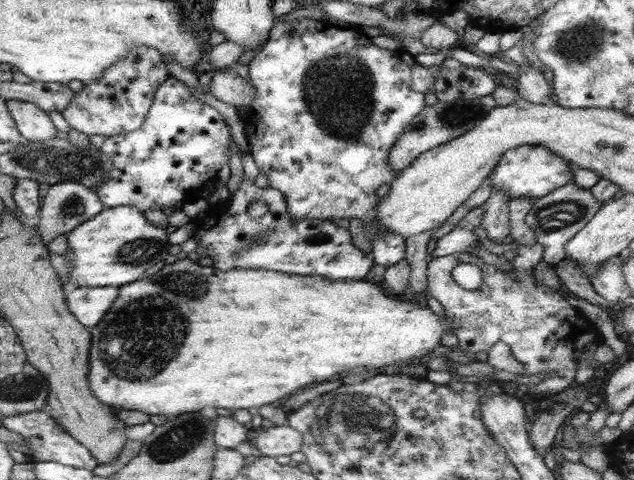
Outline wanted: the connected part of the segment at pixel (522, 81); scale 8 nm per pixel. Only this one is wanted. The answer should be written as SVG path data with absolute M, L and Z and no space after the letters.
M524 64L517 65L517 70L519 76L516 89L522 98L535 104L553 103L548 99L548 95L553 90L548 72L540 72L534 66L525 66Z

